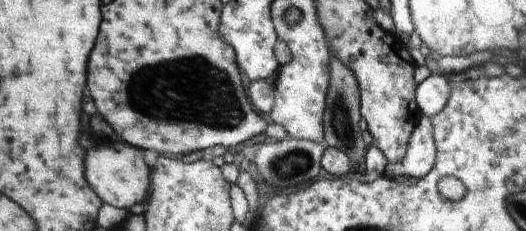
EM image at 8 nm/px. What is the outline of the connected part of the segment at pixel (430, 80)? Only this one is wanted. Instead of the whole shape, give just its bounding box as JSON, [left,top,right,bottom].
[415,74,450,117]

